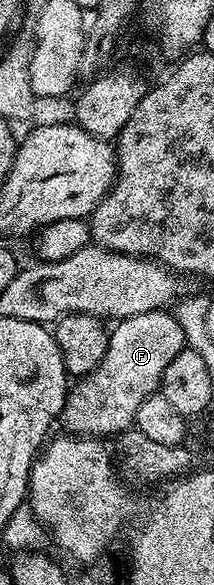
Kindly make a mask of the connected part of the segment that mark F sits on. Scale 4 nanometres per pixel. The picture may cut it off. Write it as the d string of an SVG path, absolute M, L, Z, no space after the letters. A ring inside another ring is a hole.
M163 309L126 317L113 325L102 363L67 391L62 422L69 434L104 439L107 433L124 433L135 422L142 399L159 390L170 359L186 347L182 327L171 312Z

